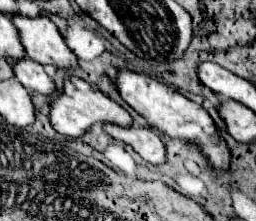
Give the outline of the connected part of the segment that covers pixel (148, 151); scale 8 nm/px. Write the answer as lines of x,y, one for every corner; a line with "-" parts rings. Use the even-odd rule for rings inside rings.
105,122
103,128
115,140
129,144
149,164
163,164
165,162
165,144
161,142
161,138
157,136
157,132
153,128
135,126
135,124
123,128
123,126
117,126
111,122

